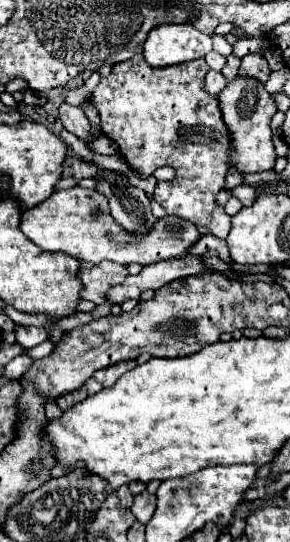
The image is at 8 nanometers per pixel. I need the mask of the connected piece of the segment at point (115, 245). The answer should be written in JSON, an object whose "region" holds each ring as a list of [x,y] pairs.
{"region":[[[81,187],[57,191],[45,199],[45,203],[39,203],[37,207],[25,211],[21,217],[21,231],[45,251],[63,251],[75,259],[95,265],[105,259],[123,265],[129,265],[133,261],[149,265],[161,259],[181,257],[199,239],[199,231],[191,221],[183,221],[173,215],[155,221],[155,229],[147,235],[131,235],[115,223],[103,195],[99,195],[95,189]]]}

